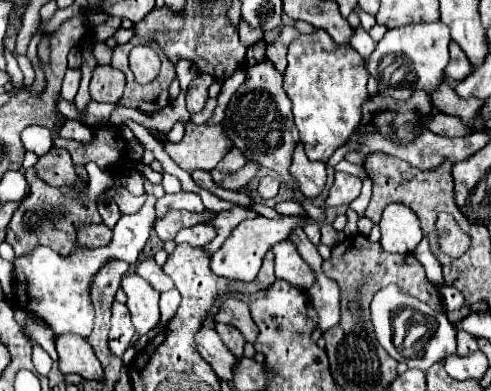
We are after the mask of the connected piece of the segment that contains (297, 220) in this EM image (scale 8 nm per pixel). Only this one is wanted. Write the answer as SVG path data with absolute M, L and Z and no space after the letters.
M280 215L276 219L268 219L268 217L256 217L256 219L246 219L242 221L232 235L224 241L224 245L212 255L210 267L216 275L220 277L228 277L228 279L236 279L236 281L252 281L256 279L260 267L262 267L262 259L266 255L266 251L276 245L278 241L288 239L288 235L296 229L296 227L304 227L308 221L306 215Z

